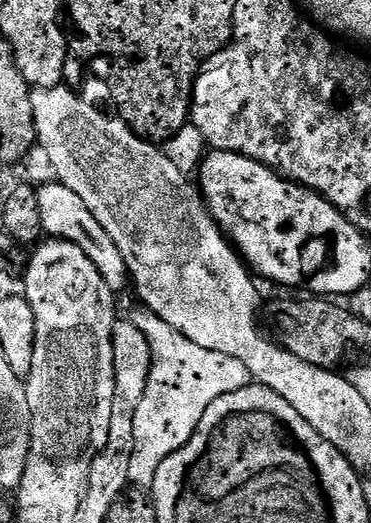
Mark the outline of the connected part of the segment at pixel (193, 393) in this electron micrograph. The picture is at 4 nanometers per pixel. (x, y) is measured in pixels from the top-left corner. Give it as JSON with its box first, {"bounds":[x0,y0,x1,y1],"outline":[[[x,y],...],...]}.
{"bounds":[128,308,250,486],"outline":[[[136,308],[132,314],[132,326],[138,333],[144,334],[145,340],[148,341],[146,350],[150,355],[150,365],[146,392],[142,392],[142,400],[136,405],[136,410],[132,414],[133,450],[130,456],[128,480],[132,486],[151,486],[162,460],[178,452],[178,448],[182,448],[188,443],[190,436],[194,436],[206,408],[214,404],[218,396],[226,396],[230,392],[249,385],[250,377],[246,368],[235,359],[234,355],[222,355],[219,351],[211,351],[202,348],[199,344],[194,344],[192,340],[180,335],[164,320],[146,309]]]}

